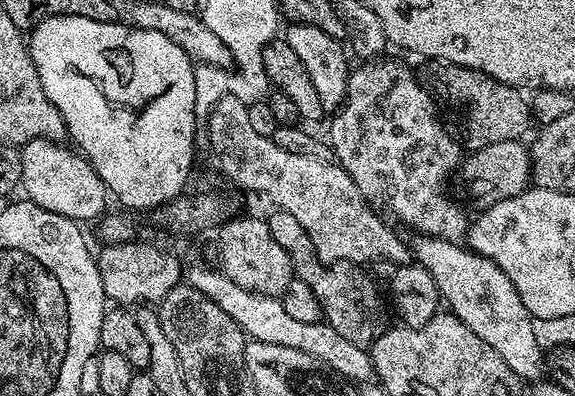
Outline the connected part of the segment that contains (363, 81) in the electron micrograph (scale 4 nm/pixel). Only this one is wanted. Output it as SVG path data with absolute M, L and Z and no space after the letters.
M371 59L359 70L352 72L347 79L347 94L331 121L331 149L334 160L342 165L343 170L357 183L361 195L372 206L384 205L397 220L415 233L425 237L462 242L469 228L469 216L447 194L447 180L456 176L461 165L461 145L453 136L452 130L439 122L440 110L432 94L425 91L422 80L415 78L415 73L399 61Z

